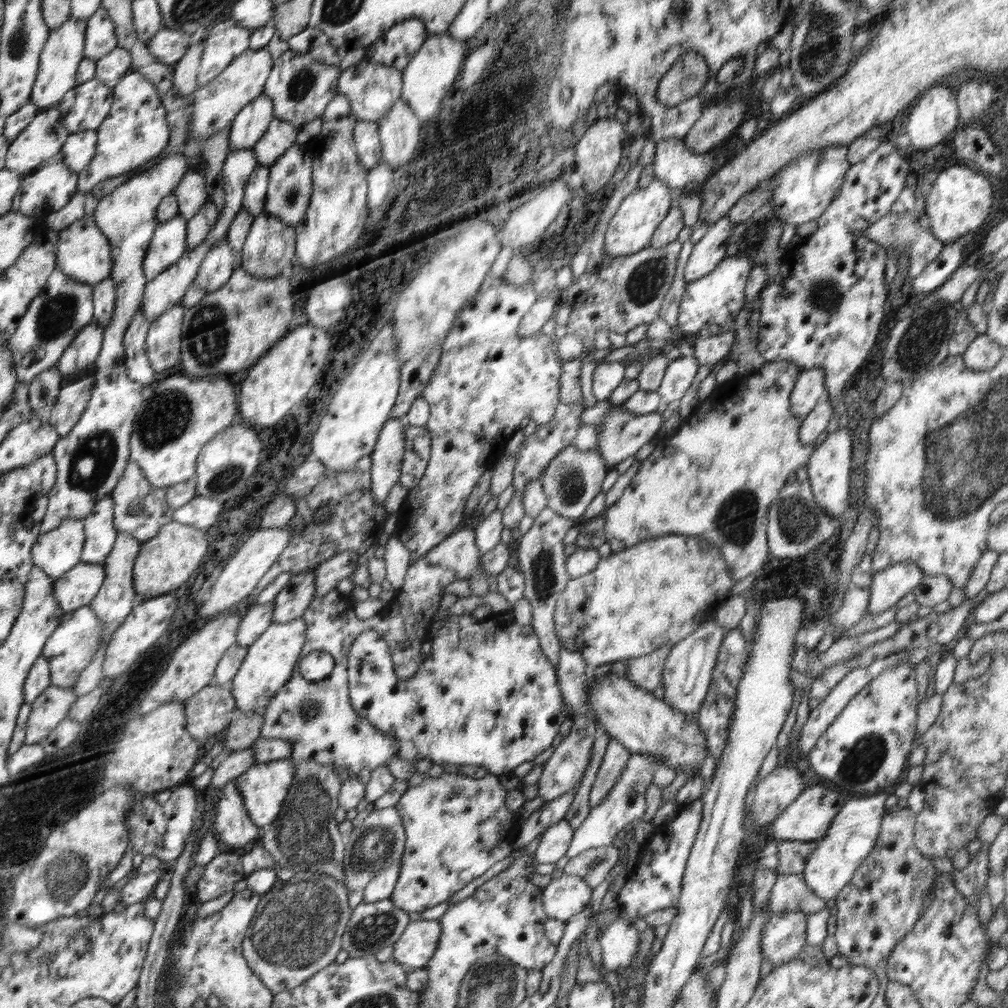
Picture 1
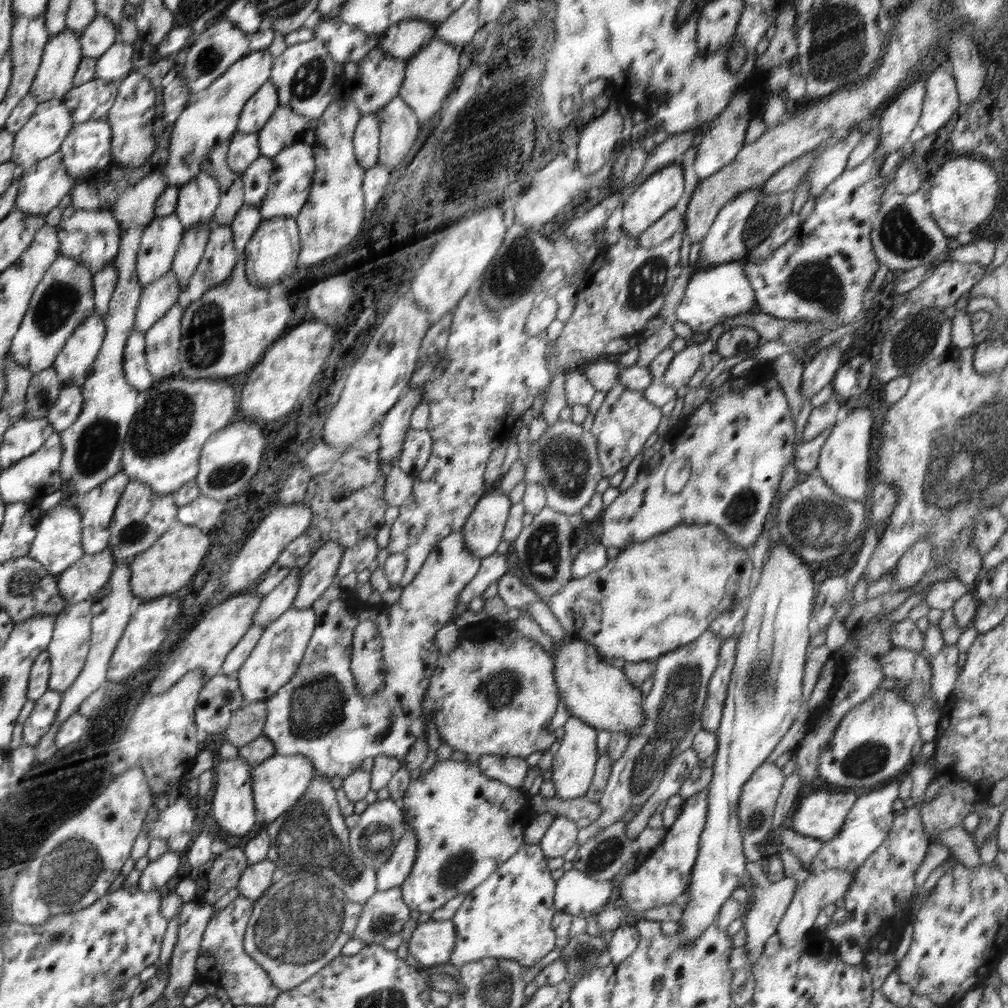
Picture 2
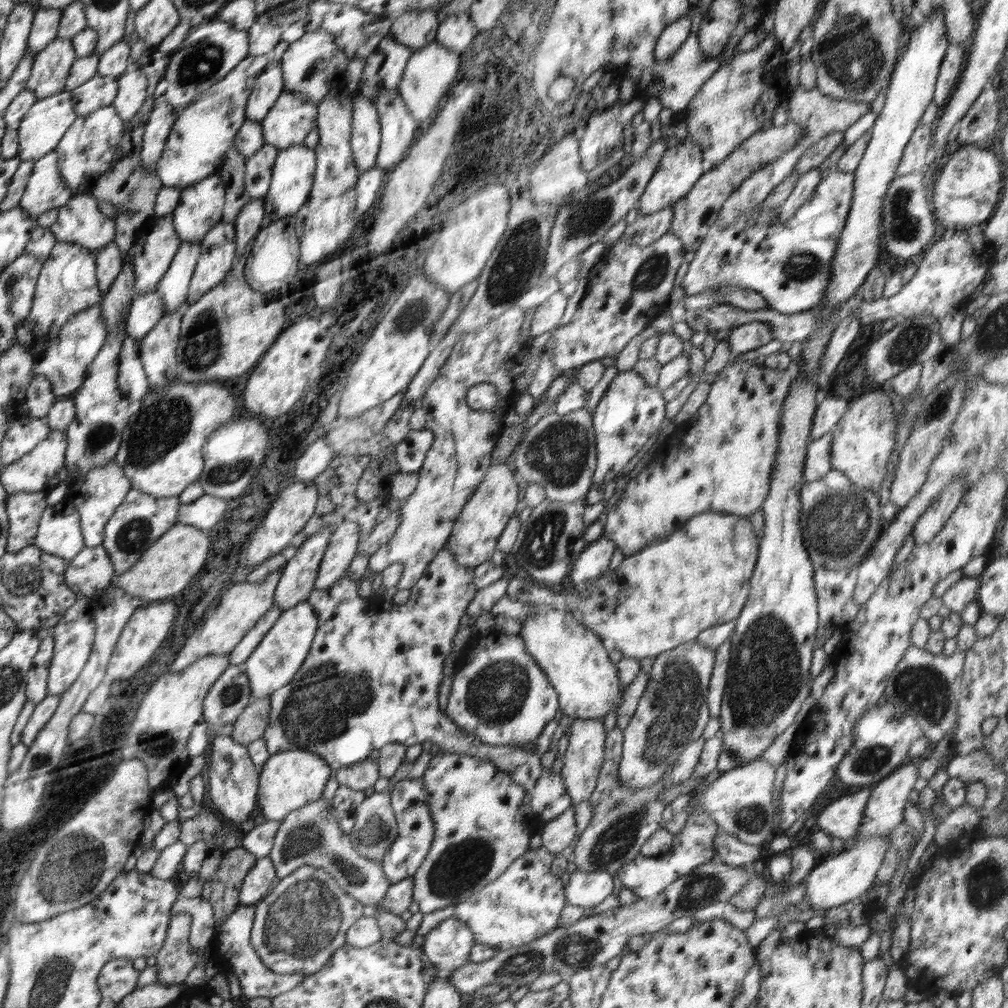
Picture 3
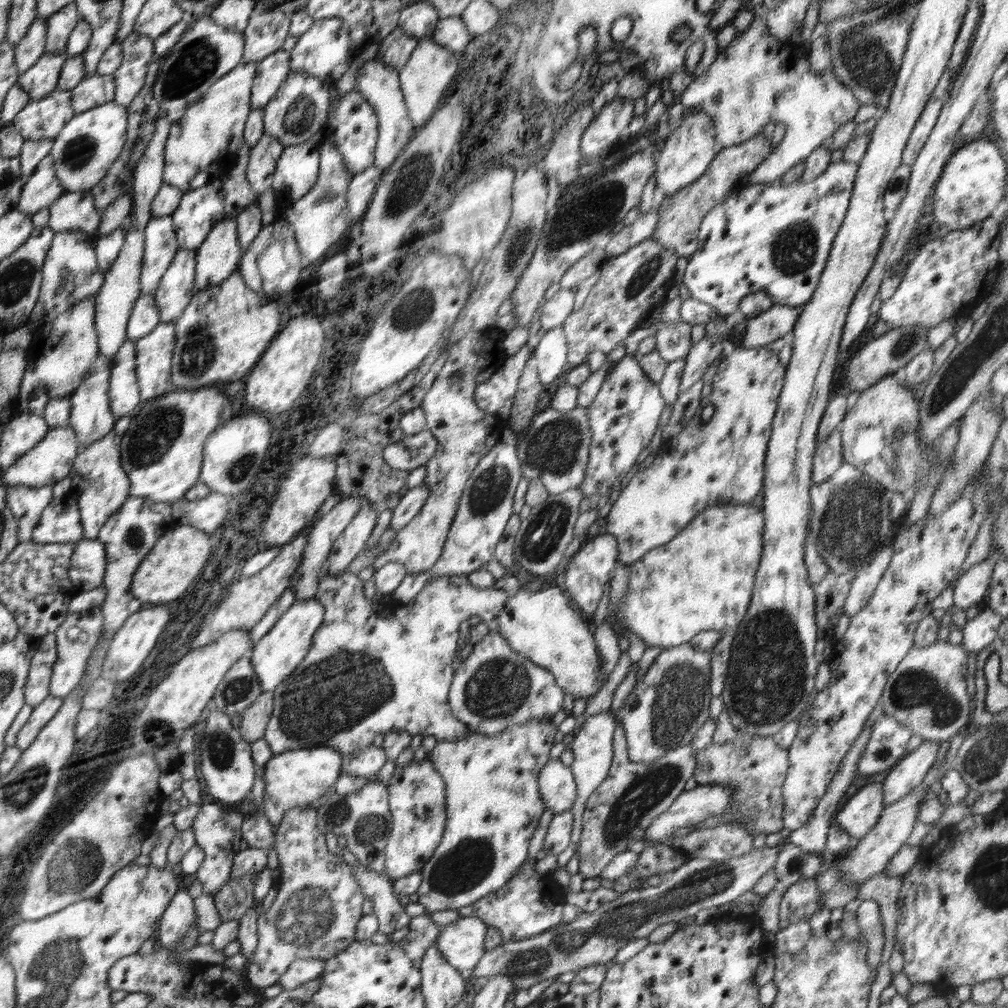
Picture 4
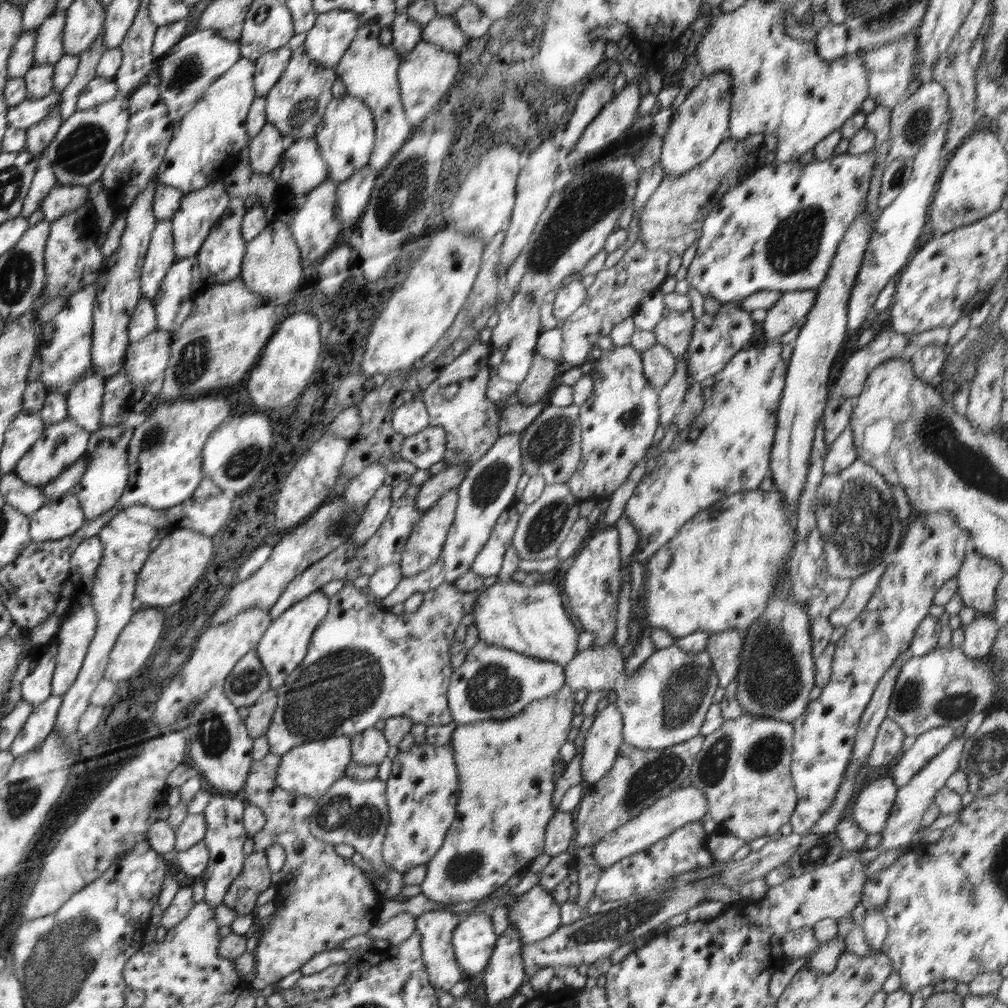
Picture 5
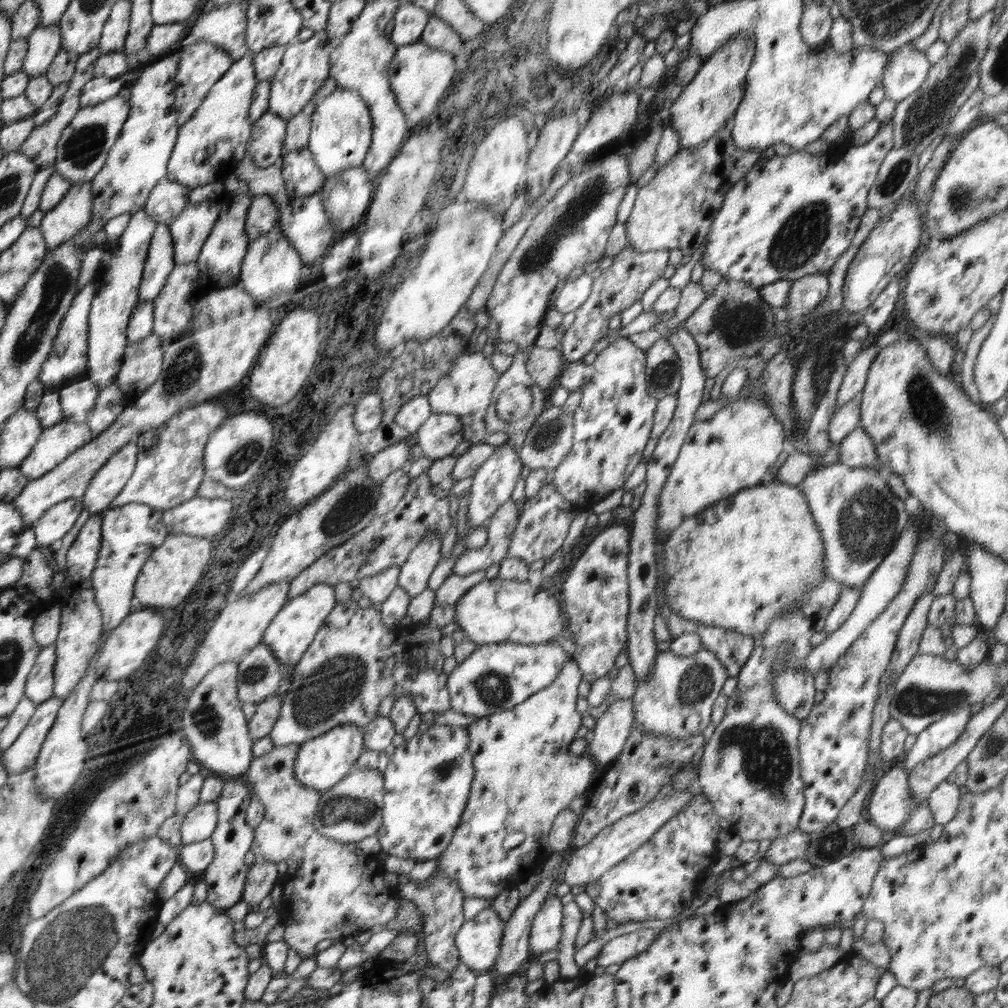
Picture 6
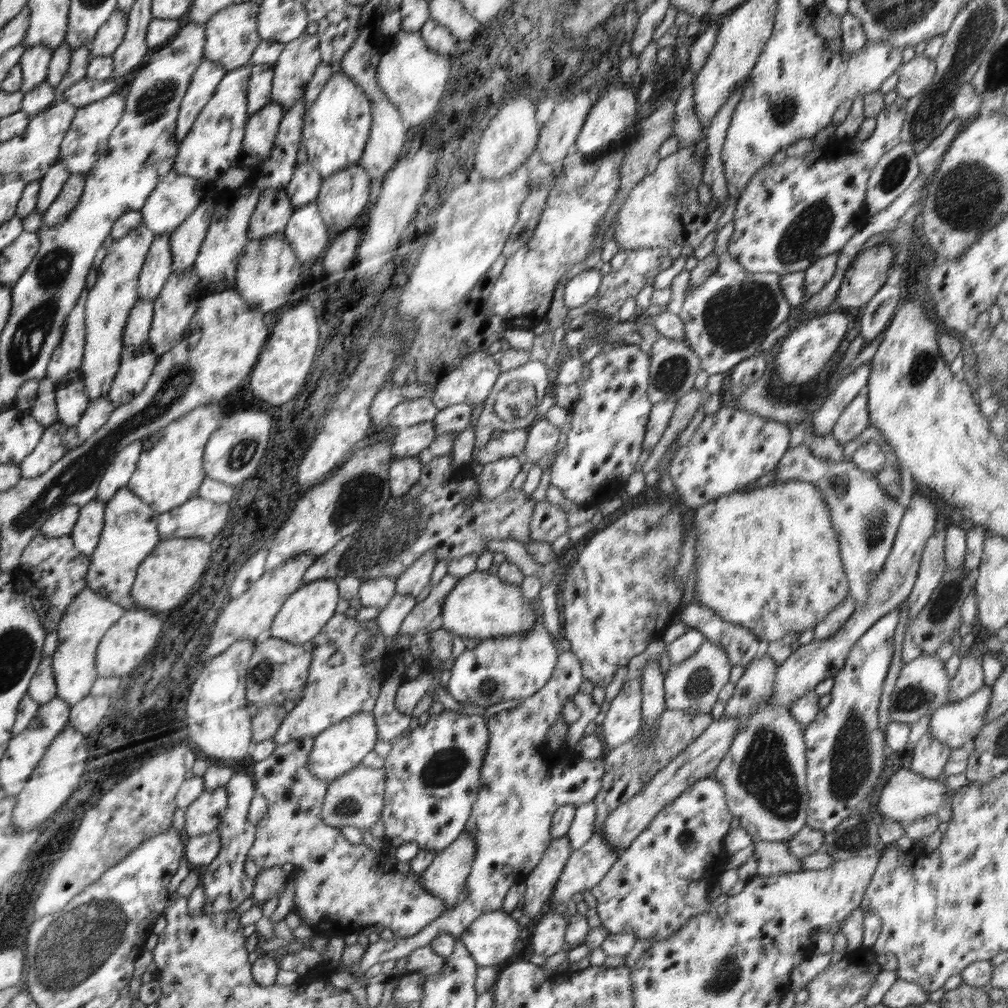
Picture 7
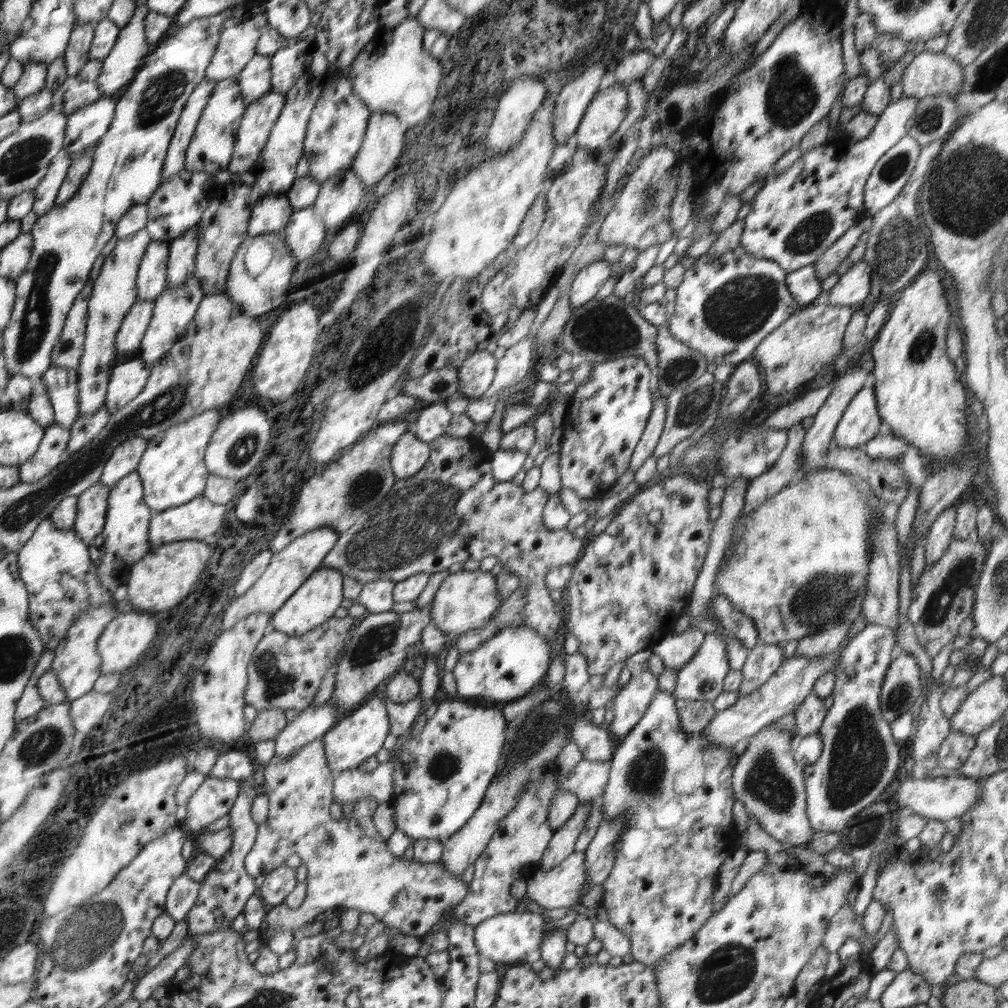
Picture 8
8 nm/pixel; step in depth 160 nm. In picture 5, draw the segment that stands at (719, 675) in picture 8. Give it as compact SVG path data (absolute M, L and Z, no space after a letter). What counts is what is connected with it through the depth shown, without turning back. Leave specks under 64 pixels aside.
M676 644L653 652L636 672L627 676L620 684L620 690L614 692L617 694L615 705L623 716L623 742L640 750L660 750L683 743L700 734L702 723L717 689L709 652L686 652Z

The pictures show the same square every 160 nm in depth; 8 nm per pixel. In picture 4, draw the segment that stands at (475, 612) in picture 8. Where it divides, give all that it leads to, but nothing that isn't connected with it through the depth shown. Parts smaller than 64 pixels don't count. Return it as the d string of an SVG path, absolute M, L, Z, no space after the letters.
M558 586L530 591L518 588L513 590L510 598L506 598L507 604L500 609L495 618L499 626L501 636L508 642L508 646L516 652L527 656L534 664L548 669L555 678L556 684L566 694L573 694L572 698L585 698L587 701L593 697L602 687L604 673L601 671L599 652L594 644L594 631L588 627L578 610L572 609L569 604L569 596Z

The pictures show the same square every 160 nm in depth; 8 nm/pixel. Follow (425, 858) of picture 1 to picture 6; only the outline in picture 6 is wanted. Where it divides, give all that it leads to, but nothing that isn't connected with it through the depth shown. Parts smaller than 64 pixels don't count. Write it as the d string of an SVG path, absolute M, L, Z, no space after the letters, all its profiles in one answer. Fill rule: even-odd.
M570 656L564 663L564 666L560 669L558 676L552 684L539 690L536 694L532 694L532 696L529 696L524 702L517 704L514 708L496 711L490 713L488 716L479 717L473 723L465 726L469 736L469 751L473 753L472 762L474 767L474 778L471 782L468 802L466 803L460 822L454 831L454 836L450 841L448 848L446 848L446 850L442 852L442 855L438 857L440 860L438 860L437 864L438 875L442 875L442 877L446 877L446 879L454 879L454 881L458 883L458 887L460 887L460 891L462 891L464 897L482 899L496 898L492 896L496 896L508 888L515 887L518 882L527 879L528 876L534 872L536 865L544 865L553 854L552 849L548 848L548 836L554 819L558 816L560 811L567 808L572 800L580 795L585 796L591 787L593 787L596 773L598 772L598 766L591 758L584 758L584 754L574 755L569 752L570 743L575 739L574 733L582 725L582 715L576 710L578 685L582 679L578 663L572 656ZM512 832L524 832L526 838L520 846L516 846L516 848L504 852L502 843L508 835L512 834Z

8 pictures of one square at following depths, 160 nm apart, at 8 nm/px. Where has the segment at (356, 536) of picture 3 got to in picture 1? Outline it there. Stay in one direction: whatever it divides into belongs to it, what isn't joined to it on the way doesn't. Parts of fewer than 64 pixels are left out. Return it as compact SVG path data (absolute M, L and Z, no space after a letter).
M315 568L292 574L287 586L273 600L272 623L301 617L314 600Z

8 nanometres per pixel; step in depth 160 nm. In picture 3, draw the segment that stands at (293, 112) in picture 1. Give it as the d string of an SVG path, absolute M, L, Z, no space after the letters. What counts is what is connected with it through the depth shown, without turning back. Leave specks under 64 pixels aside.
M306 31L296 42L289 44L280 59L283 90L286 92L301 92L310 102L318 105L322 97L329 91L336 75L342 72L346 60L341 57L337 48L335 36L326 31Z

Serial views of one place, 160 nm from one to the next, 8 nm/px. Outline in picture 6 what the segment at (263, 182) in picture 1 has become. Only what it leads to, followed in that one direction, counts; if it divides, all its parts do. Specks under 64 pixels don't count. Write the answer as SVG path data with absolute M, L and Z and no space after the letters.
M269 110L253 123L246 152L256 167L269 168L283 156L286 127L287 121Z

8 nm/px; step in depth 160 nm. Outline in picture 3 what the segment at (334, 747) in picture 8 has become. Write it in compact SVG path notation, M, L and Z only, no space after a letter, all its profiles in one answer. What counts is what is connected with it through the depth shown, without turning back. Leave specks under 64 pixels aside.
M292 749L270 755L259 774L257 802L267 820L281 821L291 810L322 797L328 778L332 776L331 766L316 753Z

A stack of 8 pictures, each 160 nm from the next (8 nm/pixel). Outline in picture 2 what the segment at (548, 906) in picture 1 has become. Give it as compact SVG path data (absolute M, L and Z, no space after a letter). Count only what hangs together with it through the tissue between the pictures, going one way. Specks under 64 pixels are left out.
M572 869L556 880L554 905L556 912L573 916L588 916L591 911L604 907L612 898L612 883L590 879L588 875Z

